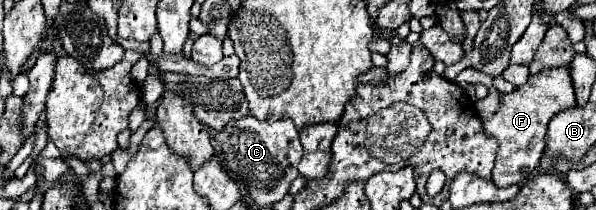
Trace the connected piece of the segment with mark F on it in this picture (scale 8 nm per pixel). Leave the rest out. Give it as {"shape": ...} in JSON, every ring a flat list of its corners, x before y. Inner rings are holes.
{"shape":[[567,67,549,69,537,75,529,75,529,81,521,87,517,87,513,93,503,95,503,103,499,111,483,123,485,133,489,137,495,137,499,143,495,167,491,173,491,179,497,187,509,187,509,185,523,185,539,165,543,147,545,147,545,131,547,123,561,111,575,107,575,93,573,83,569,77]]}

